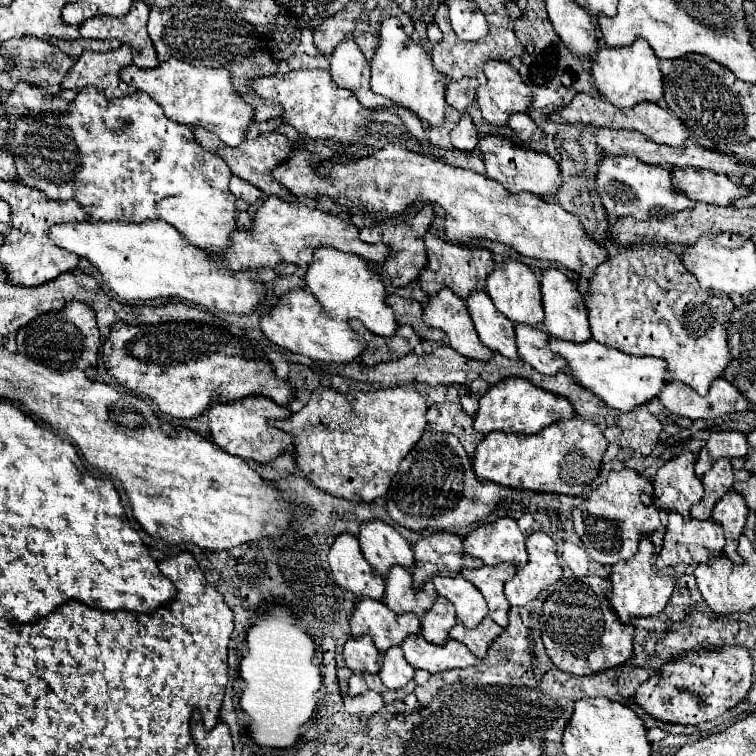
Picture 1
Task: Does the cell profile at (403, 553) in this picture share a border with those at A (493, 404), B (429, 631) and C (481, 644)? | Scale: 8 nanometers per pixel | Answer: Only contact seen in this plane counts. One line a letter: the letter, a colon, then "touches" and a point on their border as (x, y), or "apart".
A: apart
B: apart
C: apart

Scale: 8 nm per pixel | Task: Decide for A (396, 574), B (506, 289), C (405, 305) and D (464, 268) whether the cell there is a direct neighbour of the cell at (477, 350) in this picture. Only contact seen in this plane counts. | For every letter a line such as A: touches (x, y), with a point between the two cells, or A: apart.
A: apart
B: apart
C: touches (423, 319)
D: touches (452, 291)

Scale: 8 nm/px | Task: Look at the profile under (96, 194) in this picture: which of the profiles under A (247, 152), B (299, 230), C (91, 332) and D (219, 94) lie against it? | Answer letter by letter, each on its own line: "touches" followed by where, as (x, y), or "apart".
A: touches (227, 165)
B: touches (229, 242)
C: apart
D: touches (163, 109)

